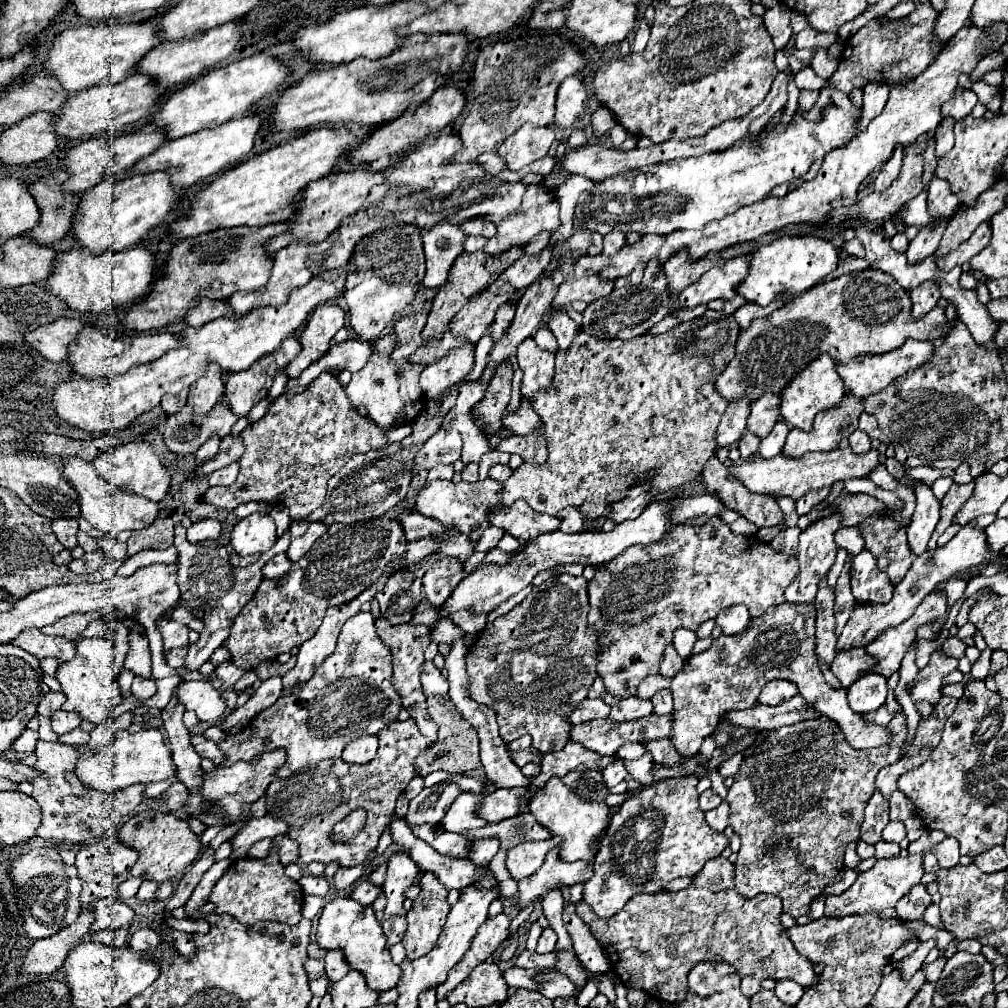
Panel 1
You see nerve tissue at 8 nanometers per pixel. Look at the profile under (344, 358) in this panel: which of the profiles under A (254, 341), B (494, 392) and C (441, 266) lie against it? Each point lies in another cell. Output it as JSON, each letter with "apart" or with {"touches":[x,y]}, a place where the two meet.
{"A":"apart","B":"apart","C":"apart"}

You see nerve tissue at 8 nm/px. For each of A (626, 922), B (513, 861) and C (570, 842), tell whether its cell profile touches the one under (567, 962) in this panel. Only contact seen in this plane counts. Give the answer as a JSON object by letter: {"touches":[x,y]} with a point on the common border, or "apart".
{"A":"apart","B":"apart","C":"apart"}

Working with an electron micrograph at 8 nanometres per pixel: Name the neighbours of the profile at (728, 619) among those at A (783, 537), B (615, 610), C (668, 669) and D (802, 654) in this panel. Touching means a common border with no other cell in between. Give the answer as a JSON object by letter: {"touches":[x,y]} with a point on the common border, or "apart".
{"A":"apart","B":{"touches":[732,605]},"C":"apart","D":{"touches":[738,633]}}

